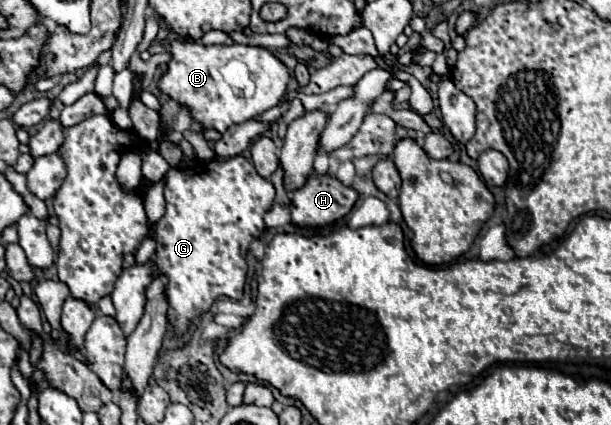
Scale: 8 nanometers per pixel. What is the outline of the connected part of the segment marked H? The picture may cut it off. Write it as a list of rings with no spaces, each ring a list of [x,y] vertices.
[[[310,176],[306,184],[292,196],[292,222],[300,228],[322,228],[340,218],[344,218],[354,202],[358,192],[344,184],[338,184],[332,176]]]

